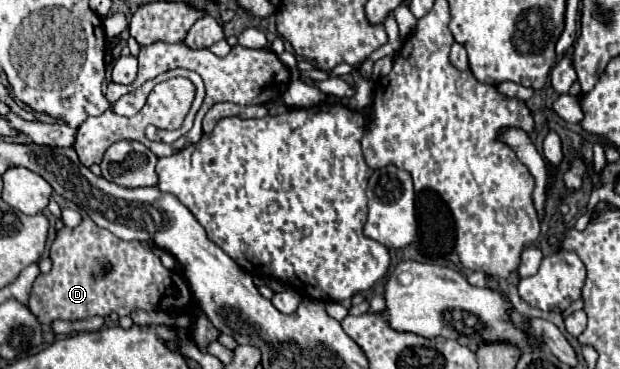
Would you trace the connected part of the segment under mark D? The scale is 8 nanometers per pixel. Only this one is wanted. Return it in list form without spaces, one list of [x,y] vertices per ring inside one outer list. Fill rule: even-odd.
[[[83,216],[83,222],[75,228],[63,226],[57,230],[57,236],[51,244],[51,260],[53,260],[53,266],[49,274],[37,276],[29,298],[29,310],[43,324],[51,324],[51,320],[83,320],[91,316],[109,316],[111,312],[117,312],[119,316],[129,316],[137,308],[181,312],[193,304],[191,290],[181,274],[167,270],[161,264],[159,256],[155,256],[141,242],[125,242],[113,236],[109,230],[99,228],[89,216]],[[103,262],[113,264],[113,270],[109,274],[101,274]]]

